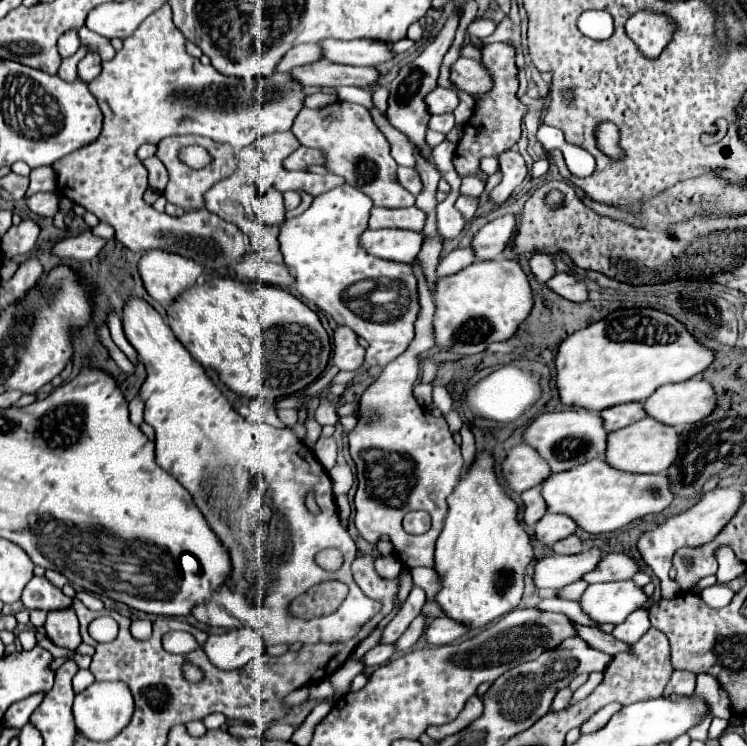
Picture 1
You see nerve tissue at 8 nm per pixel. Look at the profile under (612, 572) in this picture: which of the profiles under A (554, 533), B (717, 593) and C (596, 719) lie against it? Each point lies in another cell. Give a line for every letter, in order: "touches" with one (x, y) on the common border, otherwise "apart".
A: apart
B: apart
C: apart

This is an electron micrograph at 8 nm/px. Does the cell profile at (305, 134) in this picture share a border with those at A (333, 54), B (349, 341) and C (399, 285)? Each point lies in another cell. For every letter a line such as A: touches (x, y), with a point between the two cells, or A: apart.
A: apart
B: apart
C: touches (361, 191)

